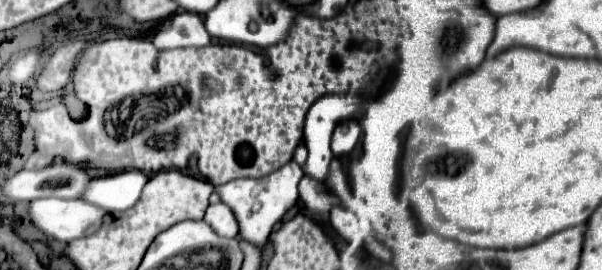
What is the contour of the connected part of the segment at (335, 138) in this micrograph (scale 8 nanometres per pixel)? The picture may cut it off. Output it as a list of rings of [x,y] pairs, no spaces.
[[[344,121],[336,127],[334,135],[332,135],[332,153],[334,157],[344,157],[348,155],[354,145],[358,143],[360,137],[360,125],[358,121]]]

